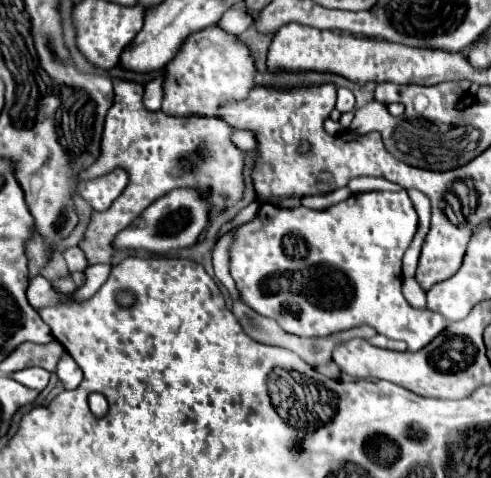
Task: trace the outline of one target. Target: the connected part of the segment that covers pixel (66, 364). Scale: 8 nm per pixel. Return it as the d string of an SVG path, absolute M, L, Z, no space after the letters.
M68 353L62 355L56 373L58 373L58 377L60 377L60 381L64 383L66 389L76 389L82 381L82 369L74 363L74 359Z

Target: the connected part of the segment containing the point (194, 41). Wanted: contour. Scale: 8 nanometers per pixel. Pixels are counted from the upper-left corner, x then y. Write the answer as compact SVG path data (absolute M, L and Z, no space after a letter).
M212 25L206 29L200 29L192 35L188 35L176 53L176 57L166 65L166 77L164 77L164 101L162 111L168 115L208 115L216 117L220 107L228 101L242 101L248 97L248 93L254 89L254 77L256 77L256 59L250 51L250 47L238 37L228 31L224 31L220 25Z

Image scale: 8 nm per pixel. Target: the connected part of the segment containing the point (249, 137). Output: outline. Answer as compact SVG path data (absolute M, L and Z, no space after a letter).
M236 131L232 135L232 141L236 147L240 147L242 151L252 151L256 147L256 137L252 131Z

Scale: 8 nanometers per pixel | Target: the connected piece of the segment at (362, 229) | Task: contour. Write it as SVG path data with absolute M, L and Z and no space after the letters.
M404 189L398 193L372 191L350 195L346 201L322 211L308 207L280 209L264 203L254 221L236 229L236 241L230 249L230 275L236 281L240 301L260 315L274 319L288 333L316 337L370 325L390 339L406 341L410 351L418 351L426 347L448 321L440 313L414 309L400 291L402 255L412 243L416 225L418 215Z

